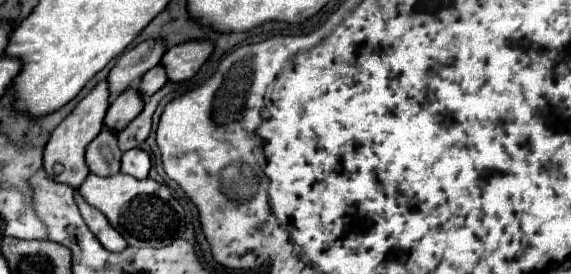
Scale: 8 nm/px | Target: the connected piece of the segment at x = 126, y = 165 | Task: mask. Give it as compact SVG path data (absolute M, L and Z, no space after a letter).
M129 149L123 153L121 159L121 171L127 175L133 175L137 179L145 179L151 169L151 157L143 149Z

